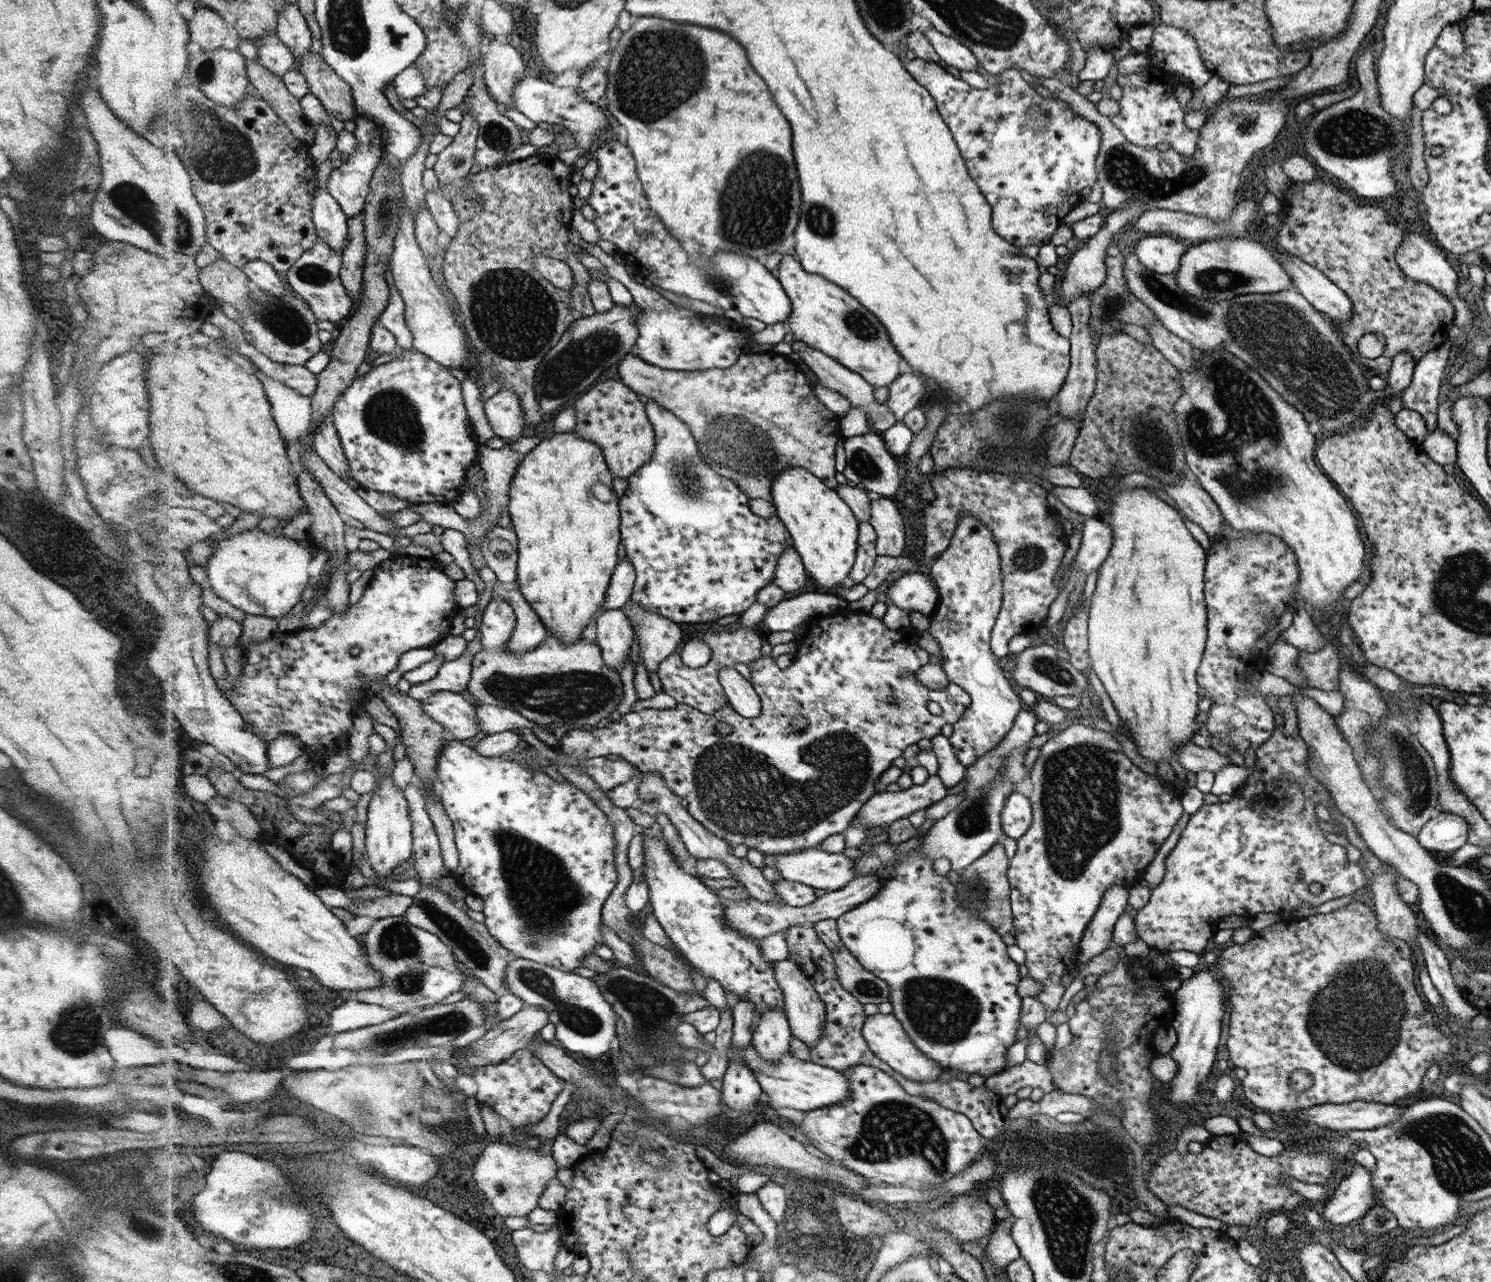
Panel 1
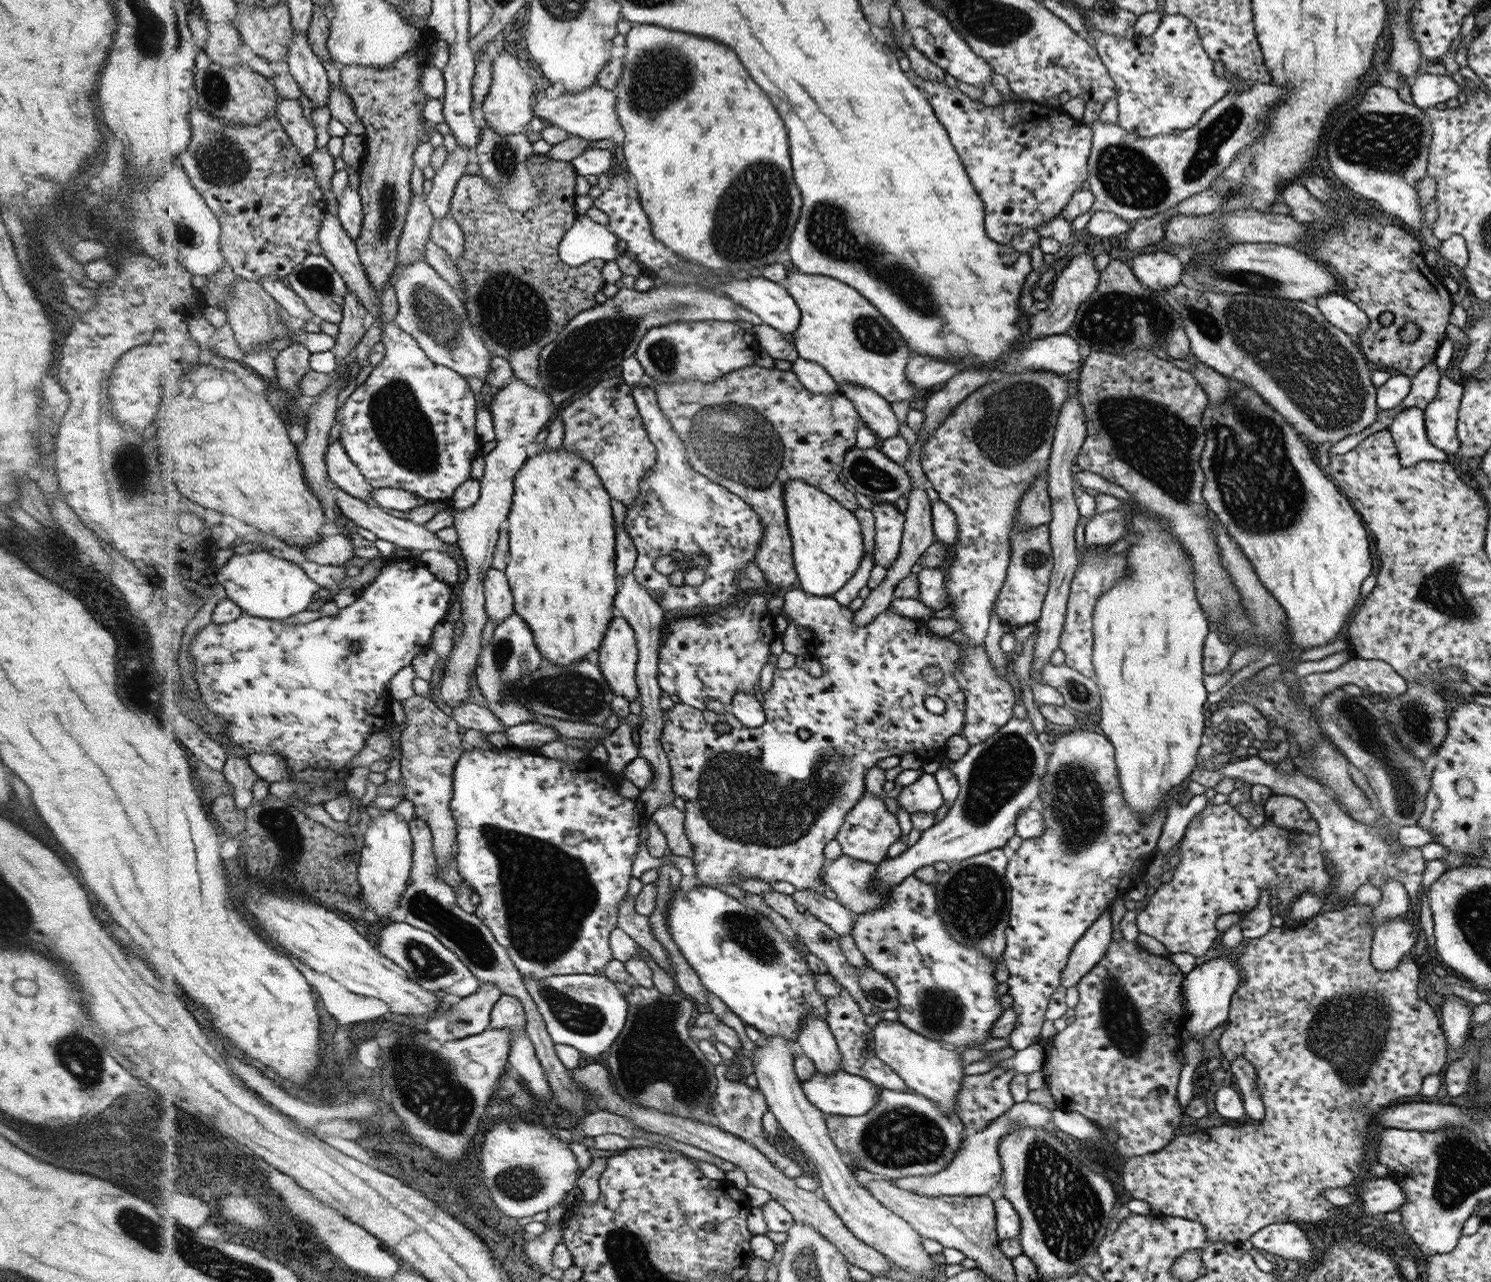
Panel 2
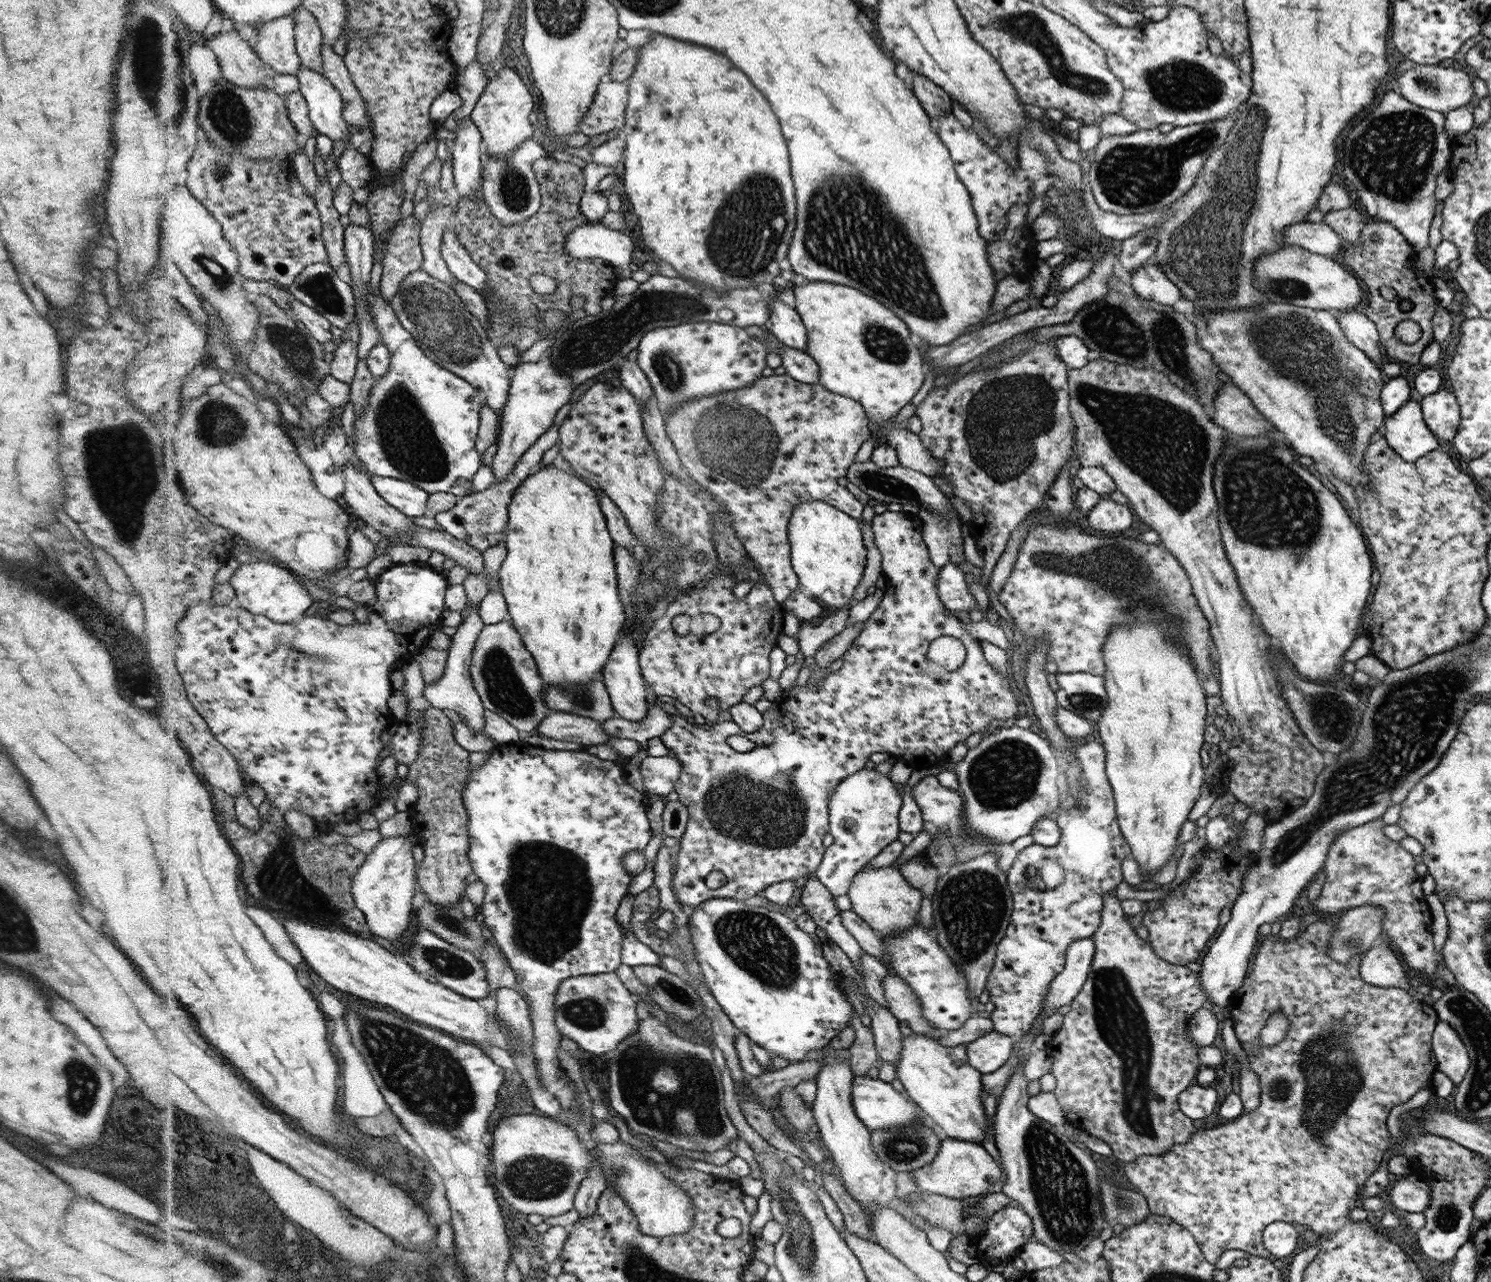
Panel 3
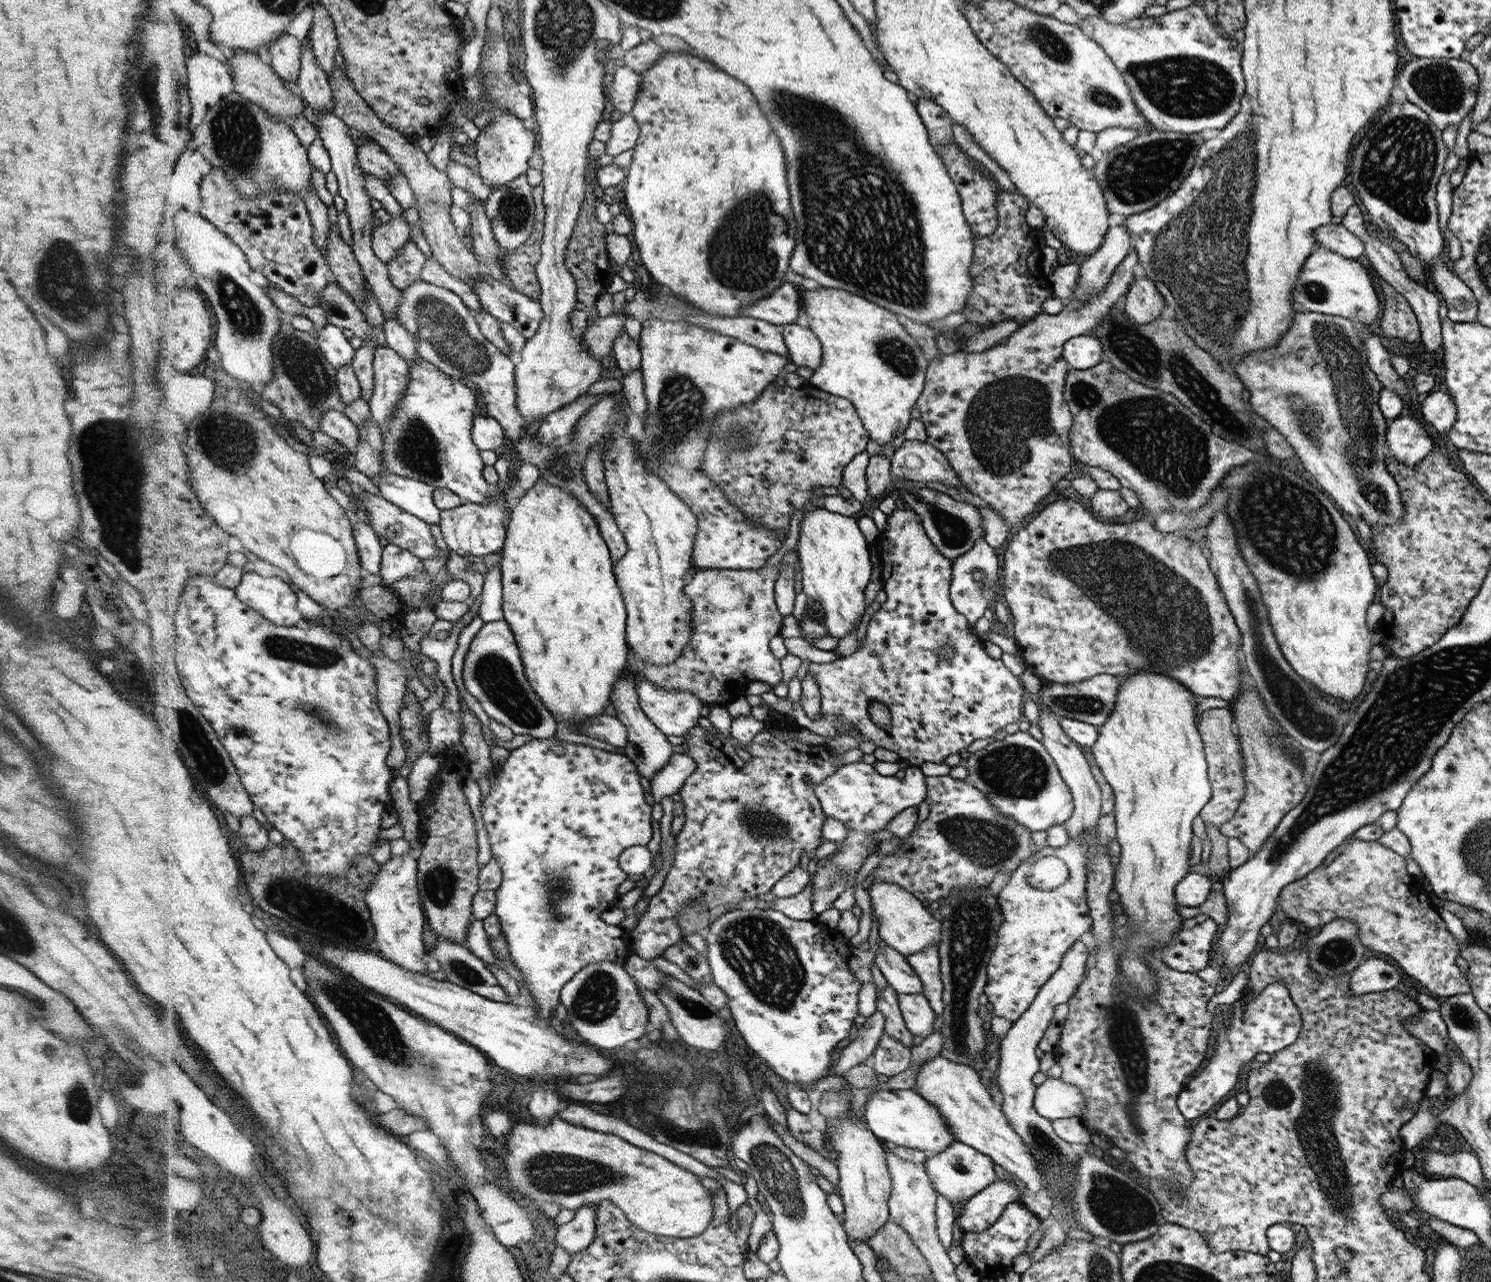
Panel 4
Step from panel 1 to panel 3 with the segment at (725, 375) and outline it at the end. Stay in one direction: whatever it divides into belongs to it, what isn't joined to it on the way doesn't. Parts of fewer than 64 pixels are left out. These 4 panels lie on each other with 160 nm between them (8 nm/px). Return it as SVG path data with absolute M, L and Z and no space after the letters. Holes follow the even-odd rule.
M787 372L782 375L762 375L751 385L745 386L744 388L719 392L703 397L694 397L689 401L680 403L679 407L676 407L666 418L664 418L664 421L666 426L665 430L675 445L681 460L682 468L691 478L700 484L700 486L710 491L715 496L715 499L725 508L726 512L730 514L736 536L744 545L749 557L753 558L755 574L771 587L774 591L775 598L780 604L787 601L791 594L794 593L796 589L800 588L799 577L795 573L794 567L791 565L790 520L796 504L809 500L827 502L848 513L852 518L862 519L862 502L856 499L854 494L846 490L844 486L840 486L840 484L838 484L838 478L847 476L846 470L855 462L859 448L866 442L868 437L875 433L875 431L863 405L847 395L836 394L829 391L820 383L816 383L813 386L812 384L798 382Z

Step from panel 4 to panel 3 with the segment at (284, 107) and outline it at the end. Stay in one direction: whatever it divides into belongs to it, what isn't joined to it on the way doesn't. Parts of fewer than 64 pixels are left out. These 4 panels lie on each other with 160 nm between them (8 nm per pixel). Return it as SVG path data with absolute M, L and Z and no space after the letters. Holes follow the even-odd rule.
M224 29L207 43L218 53L225 77L238 86L266 87L264 78L273 78L274 70L266 70L268 64L264 64L263 58L252 48L252 43L244 40L240 32Z

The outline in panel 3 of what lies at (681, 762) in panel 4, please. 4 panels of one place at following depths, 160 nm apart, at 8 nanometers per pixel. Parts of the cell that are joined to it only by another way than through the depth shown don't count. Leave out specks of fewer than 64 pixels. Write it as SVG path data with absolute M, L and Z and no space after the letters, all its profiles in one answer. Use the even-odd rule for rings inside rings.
M660 756L644 757L640 763L640 772L646 793L668 796L675 790L675 782L679 780L683 766L676 757Z

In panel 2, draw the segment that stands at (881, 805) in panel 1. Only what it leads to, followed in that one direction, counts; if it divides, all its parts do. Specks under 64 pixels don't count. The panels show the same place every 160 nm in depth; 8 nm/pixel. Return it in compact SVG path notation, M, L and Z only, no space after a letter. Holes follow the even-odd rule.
M925 773L911 785L905 786L897 799L898 807L906 812L936 813L943 804L938 779L934 774Z

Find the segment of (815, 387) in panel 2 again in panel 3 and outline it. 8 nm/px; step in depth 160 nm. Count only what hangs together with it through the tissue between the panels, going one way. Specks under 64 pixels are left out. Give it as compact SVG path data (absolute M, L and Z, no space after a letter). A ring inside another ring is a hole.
M785 346L781 350L781 355L782 365L792 378L813 386L819 382L818 363L809 354L806 354L806 351Z

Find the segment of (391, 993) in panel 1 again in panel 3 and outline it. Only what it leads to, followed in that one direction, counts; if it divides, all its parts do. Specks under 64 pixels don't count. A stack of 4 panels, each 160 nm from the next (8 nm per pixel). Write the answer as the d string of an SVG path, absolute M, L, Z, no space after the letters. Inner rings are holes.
M422 928L412 936L408 952L410 954L408 954L407 960L414 969L432 982L438 982L458 994L463 994L466 998L479 999L489 995L485 968L483 963L472 955L472 952L462 950L442 938L438 938L432 931Z

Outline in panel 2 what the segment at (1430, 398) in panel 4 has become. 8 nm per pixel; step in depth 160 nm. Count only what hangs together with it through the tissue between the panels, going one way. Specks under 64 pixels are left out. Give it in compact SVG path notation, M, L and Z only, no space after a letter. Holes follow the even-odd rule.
M1442 376L1436 398L1424 410L1428 440L1448 456L1459 454L1457 412L1463 392L1462 383Z

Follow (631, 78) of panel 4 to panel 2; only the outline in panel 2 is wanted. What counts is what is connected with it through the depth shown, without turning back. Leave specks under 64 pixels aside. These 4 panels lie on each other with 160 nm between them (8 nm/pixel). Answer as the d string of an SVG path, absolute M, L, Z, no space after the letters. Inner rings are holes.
M600 85L584 88L580 92L562 93L557 99L549 100L546 92L540 88L533 94L531 102L535 102L535 115L551 126L564 129L570 134L584 140L606 140L612 138L621 126L616 112L617 96L613 90L606 90Z

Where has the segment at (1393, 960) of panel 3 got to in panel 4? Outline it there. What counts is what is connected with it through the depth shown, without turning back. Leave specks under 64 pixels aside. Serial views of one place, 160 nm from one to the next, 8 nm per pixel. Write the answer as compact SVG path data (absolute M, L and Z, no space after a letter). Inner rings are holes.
M1364 959L1351 972L1350 988L1354 994L1380 992L1396 988L1401 983L1398 970L1387 959Z

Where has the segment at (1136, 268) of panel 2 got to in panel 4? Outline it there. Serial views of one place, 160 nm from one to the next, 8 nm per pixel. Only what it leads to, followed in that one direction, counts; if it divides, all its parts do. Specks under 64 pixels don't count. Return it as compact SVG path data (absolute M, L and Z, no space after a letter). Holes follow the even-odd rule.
M1136 279L1125 293L1126 304L1124 314L1136 323L1136 326L1146 326L1160 317L1166 308L1167 300L1160 294L1152 279Z

